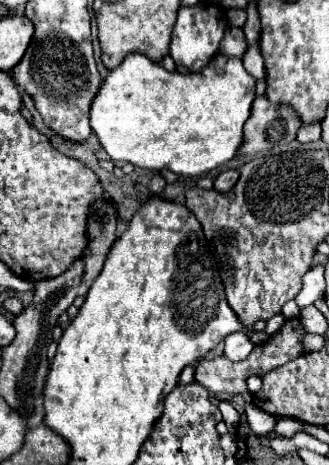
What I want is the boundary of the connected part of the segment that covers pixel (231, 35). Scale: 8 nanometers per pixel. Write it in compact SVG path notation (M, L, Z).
M228 28L226 36L224 36L222 44L220 44L220 52L228 54L228 56L242 58L244 52L246 52L246 48L248 48L248 44L246 44L244 30L242 28Z

